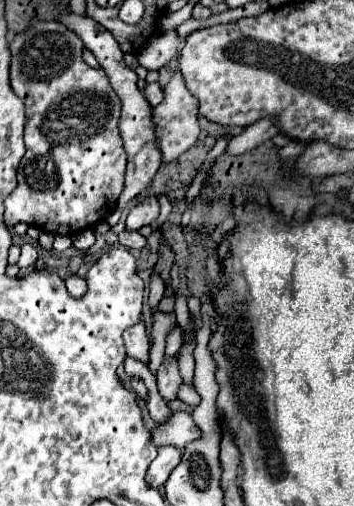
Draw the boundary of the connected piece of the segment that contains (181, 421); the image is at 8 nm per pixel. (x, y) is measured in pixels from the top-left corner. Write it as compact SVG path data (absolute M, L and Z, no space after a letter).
M173 412L165 422L157 424L151 432L153 446L175 446L185 448L189 442L199 438L201 430L195 428L195 422L189 412Z

